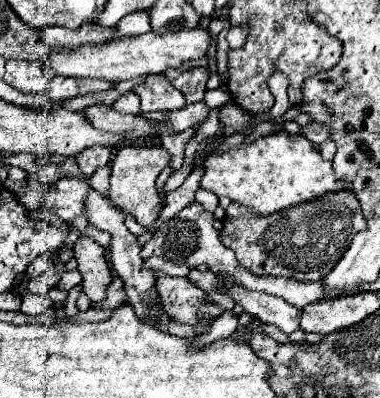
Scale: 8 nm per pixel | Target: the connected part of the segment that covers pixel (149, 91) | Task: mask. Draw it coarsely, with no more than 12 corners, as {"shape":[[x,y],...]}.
{"shape":[[162,73],[146,75],[132,89],[142,113],[176,111],[182,91]]}

